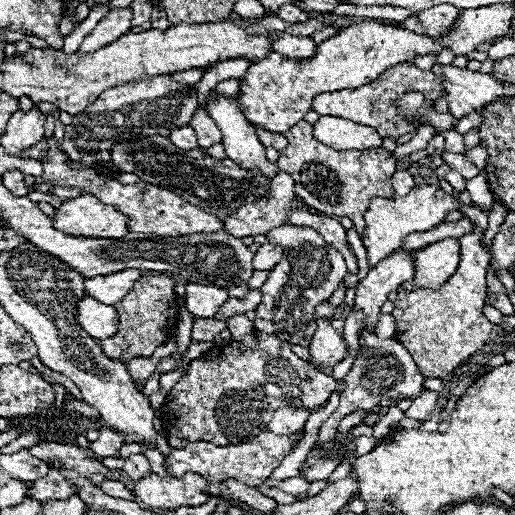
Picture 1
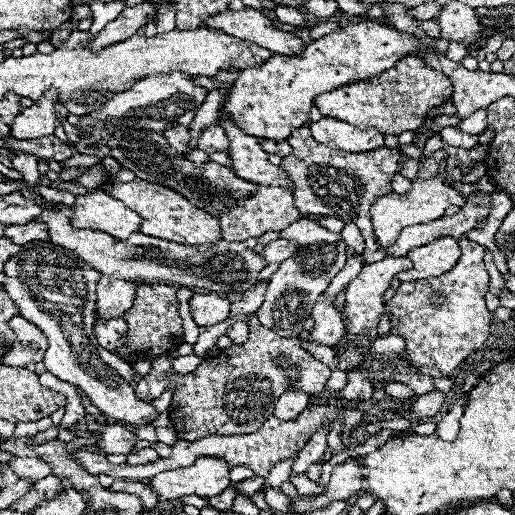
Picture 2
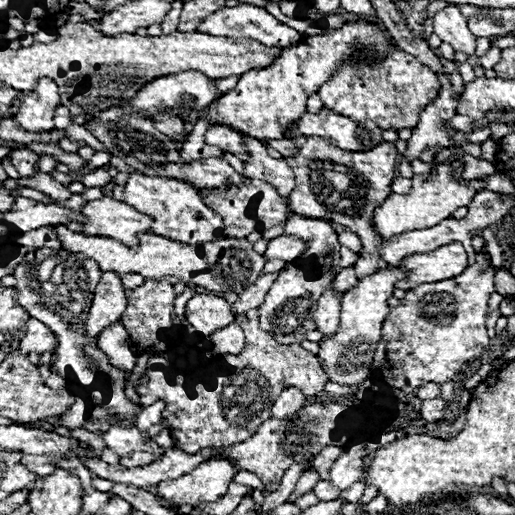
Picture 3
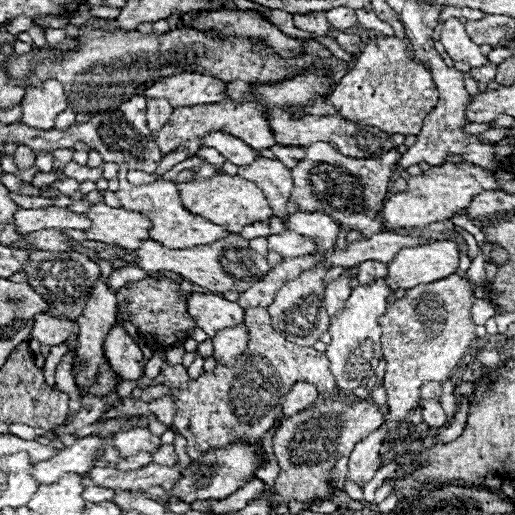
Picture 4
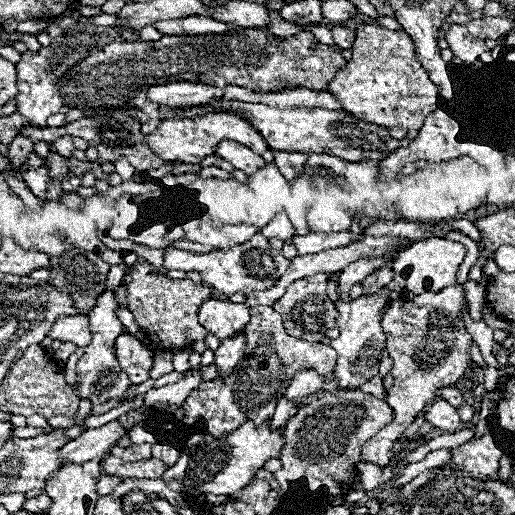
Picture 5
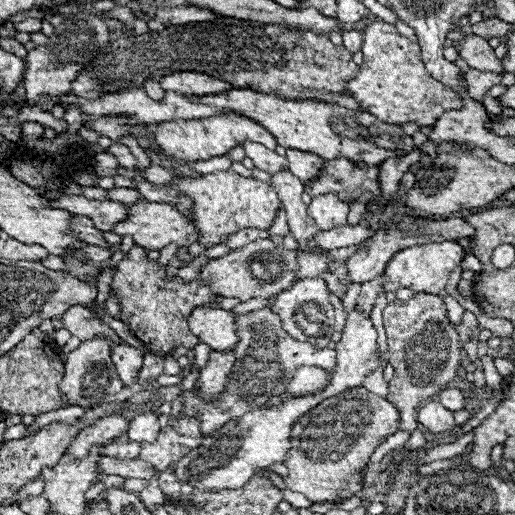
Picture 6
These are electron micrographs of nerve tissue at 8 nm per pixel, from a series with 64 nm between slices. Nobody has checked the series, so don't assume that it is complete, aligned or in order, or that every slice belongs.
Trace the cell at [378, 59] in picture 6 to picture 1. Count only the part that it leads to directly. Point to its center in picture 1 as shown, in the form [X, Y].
[373, 105]

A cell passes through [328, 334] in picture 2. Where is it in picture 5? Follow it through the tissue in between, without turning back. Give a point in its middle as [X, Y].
[354, 274]

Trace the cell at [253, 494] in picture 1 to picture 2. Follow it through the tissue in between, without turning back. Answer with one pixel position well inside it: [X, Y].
[280, 501]

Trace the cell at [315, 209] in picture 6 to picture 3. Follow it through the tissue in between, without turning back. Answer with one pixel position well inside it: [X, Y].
[286, 314]

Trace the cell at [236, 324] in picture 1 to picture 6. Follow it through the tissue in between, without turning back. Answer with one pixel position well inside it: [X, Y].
[214, 375]

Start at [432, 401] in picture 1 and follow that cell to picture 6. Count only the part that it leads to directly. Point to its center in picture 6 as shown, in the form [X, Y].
[435, 417]

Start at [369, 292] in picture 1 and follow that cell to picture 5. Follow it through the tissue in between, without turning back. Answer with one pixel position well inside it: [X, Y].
[360, 347]

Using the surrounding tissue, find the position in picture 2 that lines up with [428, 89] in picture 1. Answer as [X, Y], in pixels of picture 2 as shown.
[431, 88]

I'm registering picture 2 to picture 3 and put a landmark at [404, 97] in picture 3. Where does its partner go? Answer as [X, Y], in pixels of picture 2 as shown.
[409, 98]

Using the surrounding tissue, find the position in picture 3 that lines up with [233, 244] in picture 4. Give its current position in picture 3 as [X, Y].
[241, 245]

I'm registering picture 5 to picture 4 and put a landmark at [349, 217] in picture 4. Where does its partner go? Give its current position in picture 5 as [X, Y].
[358, 214]

